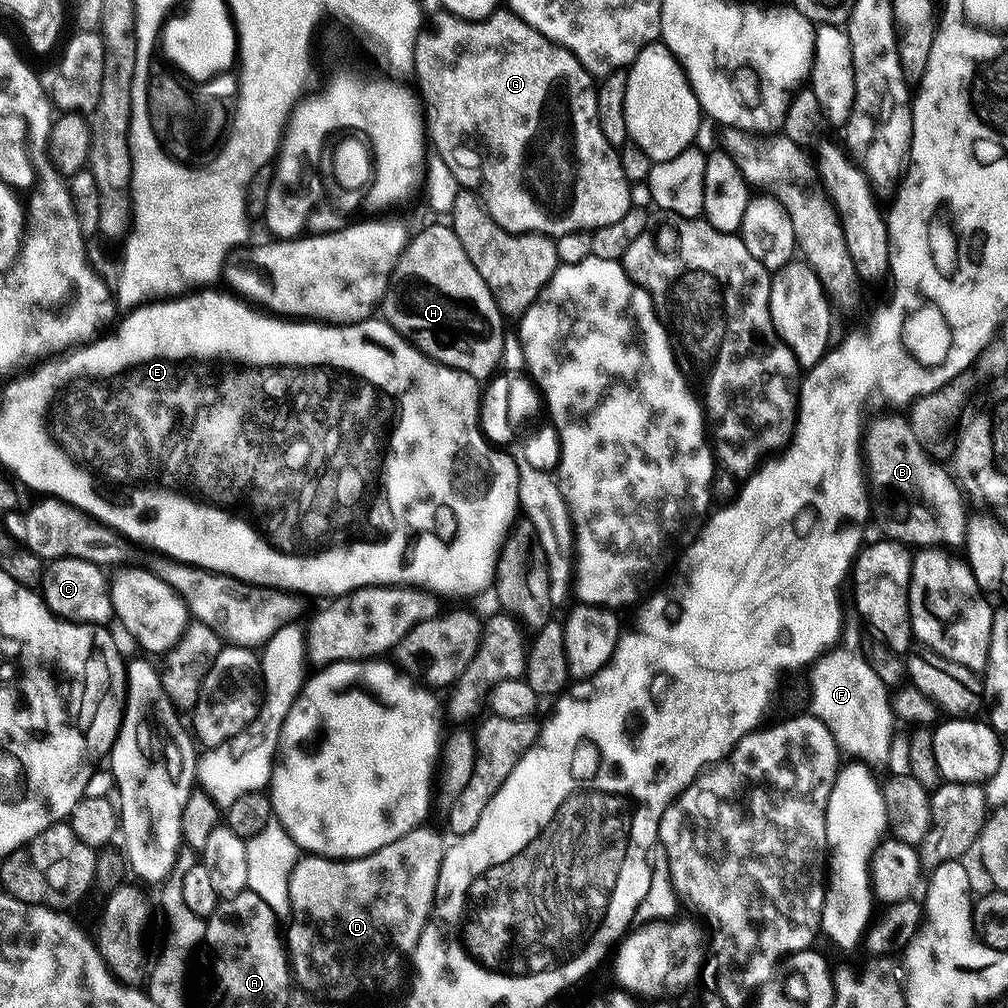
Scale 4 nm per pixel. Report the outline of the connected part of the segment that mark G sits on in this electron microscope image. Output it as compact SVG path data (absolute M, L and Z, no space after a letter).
M497 10L485 20L464 20L460 16L454 16L451 12L437 11L432 25L421 27L416 36L416 43L412 45L410 63L416 67L416 76L420 79L428 96L432 99L432 121L427 121L426 128L430 133L430 144L436 147L439 159L454 174L454 178L460 183L461 189L476 190L485 210L508 232L538 232L542 236L557 238L572 233L587 233L593 228L610 226L610 222L618 222L626 210L633 207L631 202L630 183L622 170L620 153L612 147L610 142L602 134L602 126L598 122L598 91L597 81L574 58L570 50L562 45L555 44L550 38L546 38L538 30L534 30L529 24L511 10Z

